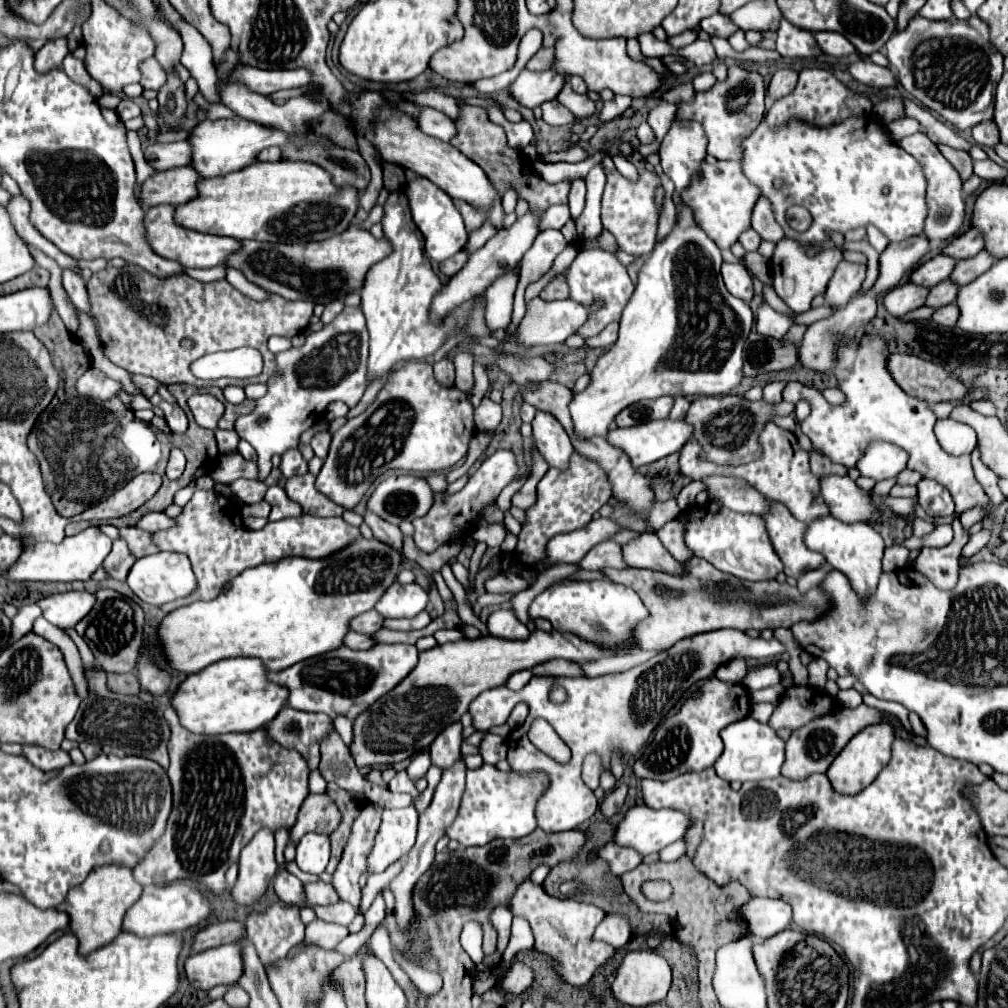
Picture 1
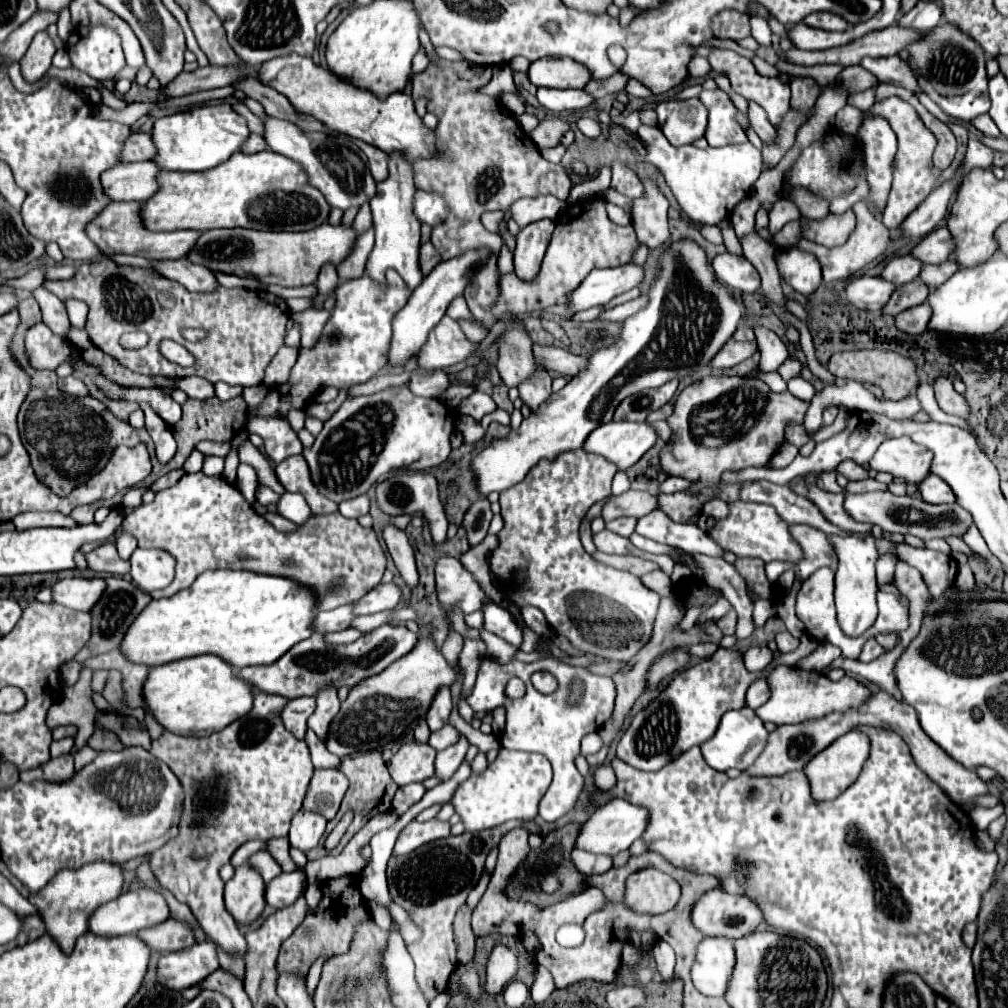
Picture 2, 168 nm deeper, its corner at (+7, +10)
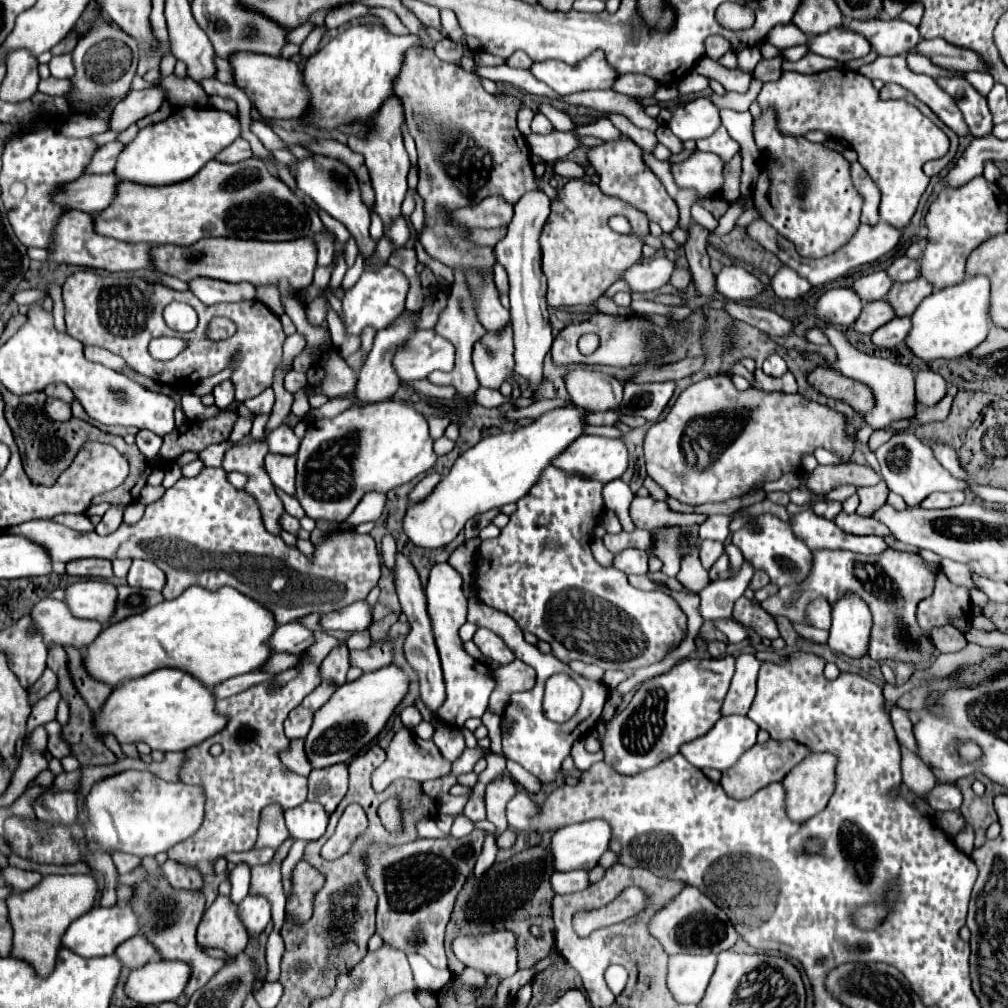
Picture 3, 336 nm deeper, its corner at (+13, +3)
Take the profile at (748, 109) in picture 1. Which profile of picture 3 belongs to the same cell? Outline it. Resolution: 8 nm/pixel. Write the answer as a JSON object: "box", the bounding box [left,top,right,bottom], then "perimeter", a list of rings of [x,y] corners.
{"box":[696,127,740,161],"perimeter":[[[718,127],[716,133],[712,133],[708,139],[700,139],[696,145],[700,151],[712,151],[712,153],[724,157],[726,161],[732,159],[740,151],[740,145],[734,139],[730,139],[730,135],[726,133],[724,127]]]}

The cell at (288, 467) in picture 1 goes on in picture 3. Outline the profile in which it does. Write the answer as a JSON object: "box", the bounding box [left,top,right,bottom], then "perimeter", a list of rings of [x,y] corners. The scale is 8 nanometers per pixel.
{"box":[266,425,300,455],"perimeter":[[[280,425],[266,435],[268,451],[274,455],[294,455],[300,447],[300,439],[292,433],[292,427]]]}

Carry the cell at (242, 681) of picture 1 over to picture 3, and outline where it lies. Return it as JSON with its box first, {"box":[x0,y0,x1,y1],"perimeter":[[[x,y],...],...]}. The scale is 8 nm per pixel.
{"box":[96,669,228,751],"perimeter":[[[158,669],[140,679],[124,681],[122,687],[114,689],[108,701],[104,703],[102,711],[96,715],[96,729],[102,733],[114,733],[118,743],[148,743],[152,749],[158,751],[184,751],[194,745],[200,745],[204,739],[212,737],[228,723],[228,715],[216,711],[216,697],[212,687],[206,687],[196,677],[182,669]]]}

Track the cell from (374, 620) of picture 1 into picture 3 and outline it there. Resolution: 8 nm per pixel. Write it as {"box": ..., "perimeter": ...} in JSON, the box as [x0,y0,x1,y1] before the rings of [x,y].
{"box":[272,621,314,653],"perimeter":[[[298,621],[278,625],[276,635],[272,635],[272,645],[276,645],[276,651],[300,653],[300,651],[306,651],[312,643],[314,643],[314,633]]]}

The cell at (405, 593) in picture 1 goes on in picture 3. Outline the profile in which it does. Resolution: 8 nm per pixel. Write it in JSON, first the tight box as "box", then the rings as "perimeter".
{"box":[320,601,372,631],"perimeter":[[[356,601],[354,605],[338,609],[336,613],[326,613],[320,623],[326,631],[364,631],[372,623],[372,607],[368,601]]]}

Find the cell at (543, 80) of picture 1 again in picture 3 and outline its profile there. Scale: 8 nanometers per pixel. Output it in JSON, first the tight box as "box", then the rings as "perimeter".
{"box":[530,53,616,95],"perimeter":[[[592,53],[580,65],[566,65],[562,61],[540,61],[530,67],[538,81],[544,81],[560,95],[592,89],[610,89],[616,75],[608,69],[604,53]]]}

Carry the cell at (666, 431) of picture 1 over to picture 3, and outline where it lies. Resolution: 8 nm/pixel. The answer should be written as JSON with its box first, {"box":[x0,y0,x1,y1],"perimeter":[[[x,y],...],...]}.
{"box":[556,435,628,483],"perimeter":[[[584,435],[560,455],[556,467],[608,483],[628,469],[628,449],[620,439]]]}

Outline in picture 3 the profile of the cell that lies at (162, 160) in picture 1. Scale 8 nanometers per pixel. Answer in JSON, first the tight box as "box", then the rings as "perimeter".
{"box":[88,141,126,173],"perimeter":[[[112,141],[102,145],[102,149],[96,151],[96,157],[92,159],[92,165],[88,165],[88,173],[112,173],[116,167],[118,155],[124,151],[126,145],[120,141]]]}

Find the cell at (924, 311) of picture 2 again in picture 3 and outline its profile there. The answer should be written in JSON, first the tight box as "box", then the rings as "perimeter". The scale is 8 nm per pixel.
{"box":[872,317,912,349],"perimeter":[[[896,317],[896,321],[890,321],[888,325],[876,329],[876,333],[872,333],[872,341],[878,347],[890,349],[890,347],[896,347],[896,345],[904,343],[910,329],[912,329],[910,317]]]}

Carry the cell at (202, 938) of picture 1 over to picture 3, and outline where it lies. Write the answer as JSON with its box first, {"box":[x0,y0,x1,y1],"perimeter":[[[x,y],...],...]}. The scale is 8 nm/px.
{"box":[116,935,160,969],"perimeter":[[[136,935],[136,937],[130,937],[128,941],[124,941],[118,949],[116,949],[116,955],[120,955],[122,963],[130,969],[138,969],[142,965],[146,965],[148,961],[154,961],[154,959],[160,959],[160,953],[158,949],[146,939],[146,935]]]}

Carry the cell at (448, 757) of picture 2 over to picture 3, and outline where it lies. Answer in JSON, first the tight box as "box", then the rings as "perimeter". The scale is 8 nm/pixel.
{"box":[432,725,466,763],"perimeter":[[[438,725],[438,727],[436,727],[436,733],[434,733],[434,737],[432,737],[432,741],[434,741],[434,745],[440,749],[442,757],[444,757],[446,761],[450,761],[450,763],[456,761],[456,759],[462,755],[462,751],[466,749],[464,737],[462,737],[462,733],[460,733],[458,727]]]}

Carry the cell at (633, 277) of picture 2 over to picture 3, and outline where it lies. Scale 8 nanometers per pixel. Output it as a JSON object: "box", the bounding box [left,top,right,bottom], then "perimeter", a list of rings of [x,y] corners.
{"box":[622,257,674,293],"perimeter":[[[654,257],[650,263],[638,263],[622,273],[622,281],[630,287],[632,293],[652,293],[668,283],[674,269],[674,261],[666,257]]]}

